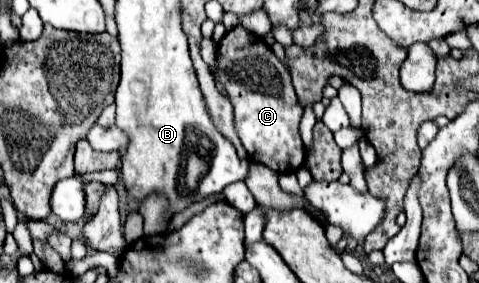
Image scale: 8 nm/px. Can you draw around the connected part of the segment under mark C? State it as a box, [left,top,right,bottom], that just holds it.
[213,29,305,173]

